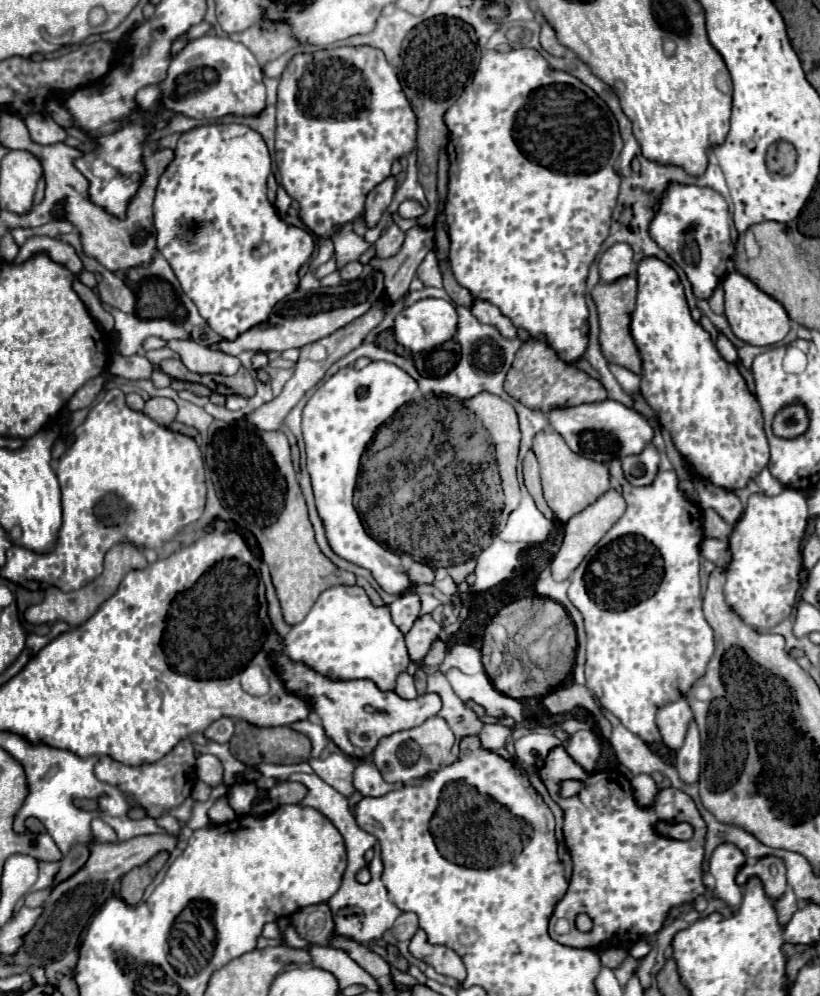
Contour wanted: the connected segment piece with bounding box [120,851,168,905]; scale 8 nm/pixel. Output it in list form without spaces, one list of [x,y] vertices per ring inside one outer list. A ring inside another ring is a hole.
[[[162,851],[158,853],[156,857],[152,857],[148,863],[132,869],[130,873],[126,873],[122,877],[122,891],[120,891],[120,897],[128,903],[128,905],[136,905],[142,901],[142,895],[144,895],[144,889],[154,881],[156,873],[166,865],[168,861],[168,853]]]

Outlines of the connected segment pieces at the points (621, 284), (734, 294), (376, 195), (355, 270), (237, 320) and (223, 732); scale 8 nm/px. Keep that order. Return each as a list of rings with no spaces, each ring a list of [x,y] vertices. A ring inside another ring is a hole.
[[[626,275],[620,277],[614,283],[598,283],[592,289],[592,299],[598,307],[598,317],[600,317],[600,347],[608,363],[622,365],[630,369],[632,373],[640,375],[642,371],[642,361],[638,355],[638,349],[634,345],[634,339],[630,335],[630,313],[634,311],[636,305],[636,275]]]
[[[732,271],[724,277],[722,281],[724,293],[726,293],[726,317],[730,323],[732,333],[742,339],[744,343],[750,345],[776,345],[780,343],[788,331],[790,331],[790,317],[784,311],[784,307],[774,301],[770,295],[766,295],[764,291],[760,291],[748,277]]]
[[[390,175],[386,177],[380,185],[376,185],[376,189],[372,189],[366,197],[366,225],[374,227],[382,215],[382,211],[388,209],[392,195],[396,189],[396,177]]]
[[[350,261],[350,263],[346,263],[344,267],[342,267],[342,271],[340,271],[340,275],[342,275],[342,279],[356,279],[360,273],[362,273],[362,265],[360,265],[360,261]]]
[[[204,125],[180,135],[174,159],[162,173],[154,199],[156,249],[170,263],[182,291],[194,301],[212,331],[236,339],[254,323],[268,319],[272,307],[296,291],[298,269],[314,251],[312,235],[284,223],[274,204],[266,199],[270,155],[264,139],[244,125]]]
[[[222,717],[218,721],[214,721],[206,731],[204,735],[210,739],[210,741],[216,741],[216,743],[228,743],[230,737],[234,733],[234,721],[230,717]]]

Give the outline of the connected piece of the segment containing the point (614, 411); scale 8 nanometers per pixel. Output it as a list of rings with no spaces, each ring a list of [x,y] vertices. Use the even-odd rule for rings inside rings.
[[[612,399],[600,403],[586,403],[570,409],[556,409],[550,413],[550,425],[564,437],[564,441],[574,453],[580,453],[600,463],[614,457],[624,459],[628,455],[640,453],[654,435],[654,429],[638,411],[628,409]]]

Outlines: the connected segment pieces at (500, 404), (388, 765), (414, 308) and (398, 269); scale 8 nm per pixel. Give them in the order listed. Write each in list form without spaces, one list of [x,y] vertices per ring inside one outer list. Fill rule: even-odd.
[[[478,393],[476,397],[470,397],[468,401],[464,401],[464,405],[470,411],[476,413],[476,417],[484,423],[484,427],[488,429],[488,433],[494,439],[496,459],[498,459],[498,469],[500,469],[502,489],[504,489],[504,511],[502,511],[502,515],[506,517],[520,503],[520,487],[518,487],[518,479],[516,479],[516,461],[518,461],[518,447],[520,447],[520,427],[518,427],[516,411],[512,409],[512,405],[508,401],[504,401],[502,397],[498,397],[494,393]]]
[[[430,717],[420,727],[398,731],[390,737],[384,737],[374,751],[374,763],[376,763],[378,771],[382,773],[384,781],[404,783],[404,781],[412,781],[412,779],[420,779],[424,775],[430,775],[438,767],[442,767],[446,757],[440,757],[440,755],[450,755],[452,745],[454,745],[454,733],[446,725],[446,721],[440,717]],[[432,755],[440,757],[440,763]]]
[[[420,299],[394,319],[396,341],[410,351],[428,351],[448,341],[456,331],[456,309],[446,299]]]
[[[412,227],[406,231],[406,241],[394,257],[370,259],[370,267],[374,271],[384,273],[384,287],[390,301],[398,301],[408,293],[412,279],[420,263],[424,261],[426,253],[432,249],[434,231],[424,231],[422,227]]]

